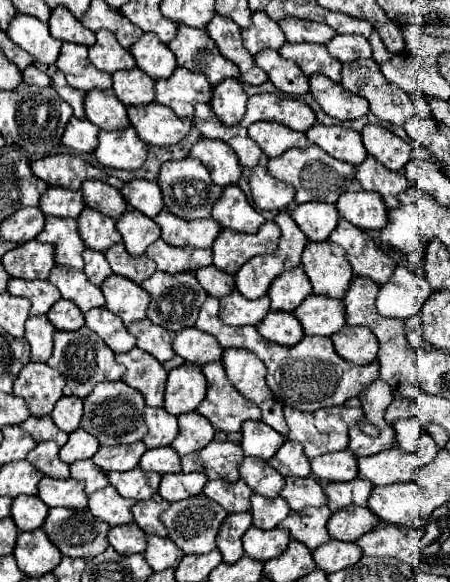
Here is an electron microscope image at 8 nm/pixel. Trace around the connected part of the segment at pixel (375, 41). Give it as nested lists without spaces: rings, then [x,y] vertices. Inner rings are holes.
[[[373,31],[373,35],[371,35],[371,47],[373,47],[373,59],[377,61],[377,63],[385,63],[385,61],[391,61],[395,55],[393,53],[389,53],[389,49],[381,43],[381,39],[377,37],[377,31]]]

